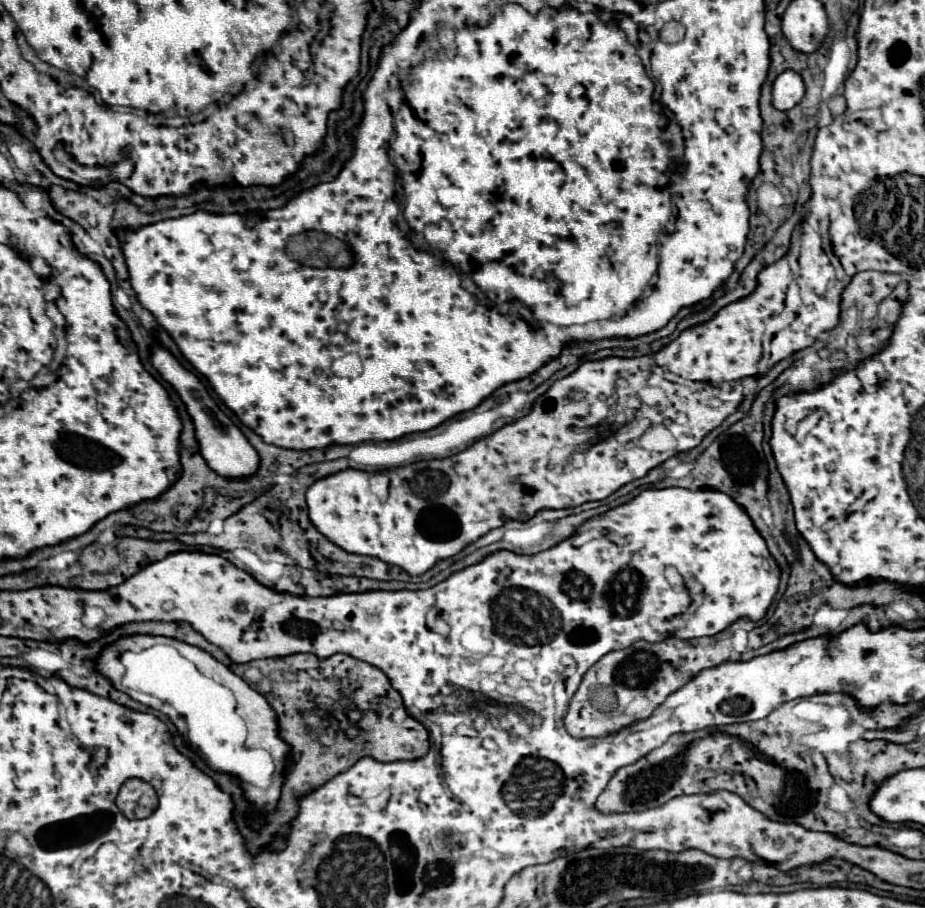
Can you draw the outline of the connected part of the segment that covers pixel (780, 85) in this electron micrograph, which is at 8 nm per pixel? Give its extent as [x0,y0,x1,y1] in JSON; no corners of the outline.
[773,70,805,110]

